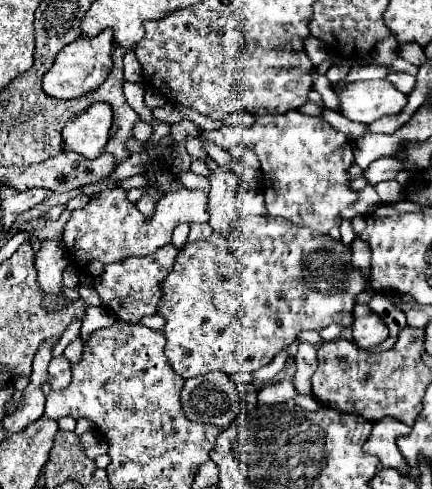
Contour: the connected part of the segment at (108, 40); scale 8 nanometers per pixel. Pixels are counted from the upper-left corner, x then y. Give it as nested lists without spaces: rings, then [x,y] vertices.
[[[101,31],[95,37],[79,37],[77,41],[69,43],[61,53],[55,57],[53,67],[43,75],[43,91],[57,99],[75,99],[93,89],[97,89],[113,69],[113,31]]]

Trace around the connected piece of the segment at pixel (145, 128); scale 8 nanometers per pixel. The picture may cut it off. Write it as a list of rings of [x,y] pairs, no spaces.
[[[140,120],[133,129],[133,136],[138,141],[146,142],[150,138],[152,131],[151,125]]]

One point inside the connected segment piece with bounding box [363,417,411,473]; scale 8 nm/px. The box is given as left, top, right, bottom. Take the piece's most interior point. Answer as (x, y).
(381, 442)

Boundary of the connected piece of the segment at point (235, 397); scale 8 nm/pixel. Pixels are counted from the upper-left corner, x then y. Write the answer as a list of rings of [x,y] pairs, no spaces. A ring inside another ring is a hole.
[[[211,371],[207,375],[191,377],[185,381],[183,391],[181,391],[181,409],[187,419],[197,421],[197,423],[209,423],[227,429],[229,423],[243,411],[245,401],[241,399],[243,389],[229,379],[227,373],[223,371]]]

